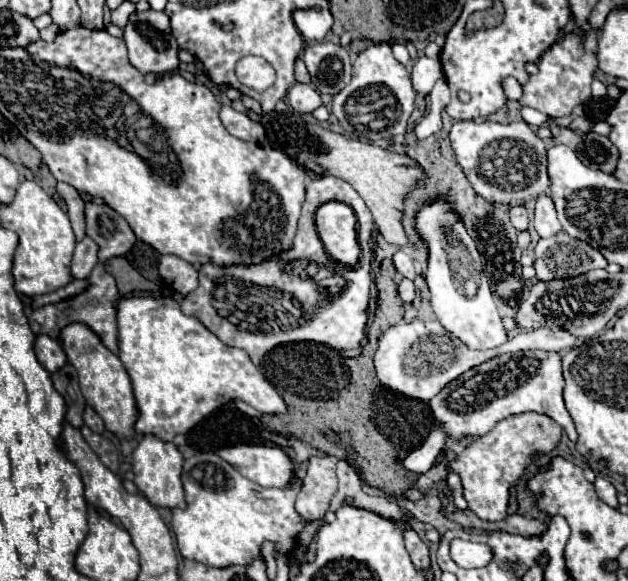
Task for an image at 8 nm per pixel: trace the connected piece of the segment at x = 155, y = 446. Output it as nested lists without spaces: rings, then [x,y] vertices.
[[[144,436],[138,444],[138,448],[134,450],[134,462],[132,462],[132,472],[134,472],[134,484],[138,488],[138,492],[152,504],[158,508],[186,508],[186,500],[184,500],[184,488],[182,488],[182,464],[184,458],[178,452],[178,448],[172,442],[162,442],[156,440],[156,436]]]

